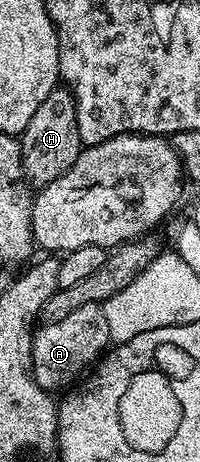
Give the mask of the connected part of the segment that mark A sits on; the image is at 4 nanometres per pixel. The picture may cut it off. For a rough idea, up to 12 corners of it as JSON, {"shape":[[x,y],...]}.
{"shape":[[104,306],[36,328],[33,377],[64,392],[106,354]]}

